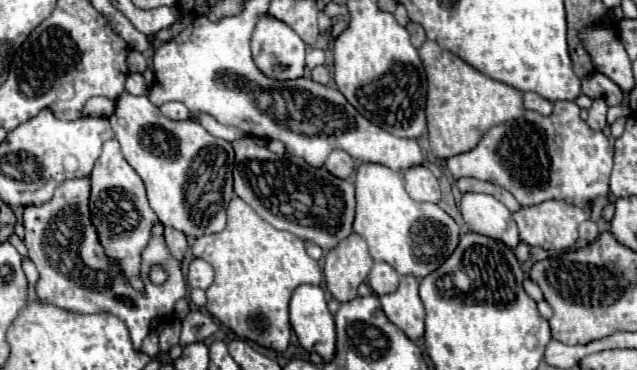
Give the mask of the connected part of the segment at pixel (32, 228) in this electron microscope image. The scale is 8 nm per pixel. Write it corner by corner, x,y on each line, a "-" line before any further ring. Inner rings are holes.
89,179
65,181
61,187
57,187
49,203
43,203
41,207
25,207
23,225
29,257
41,275
39,283
35,285
37,297
43,303
53,303
55,307
73,313
111,313
119,317
131,333
135,351
141,349
141,341
151,331
151,321
155,317
169,319
173,315
175,301
185,297
185,279
179,263
171,257
165,245
161,225
153,227
151,243
143,253
141,277
147,277
145,293
133,291
133,287
129,287
117,263
105,257
101,245
97,243
97,235
89,219
-
155,265
163,267
167,273
167,281
161,285
155,285
149,279
149,271

